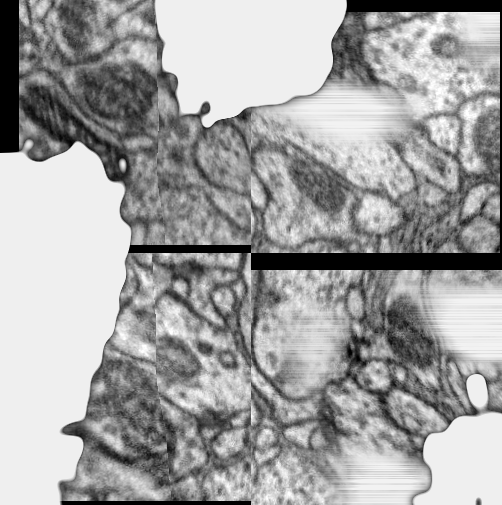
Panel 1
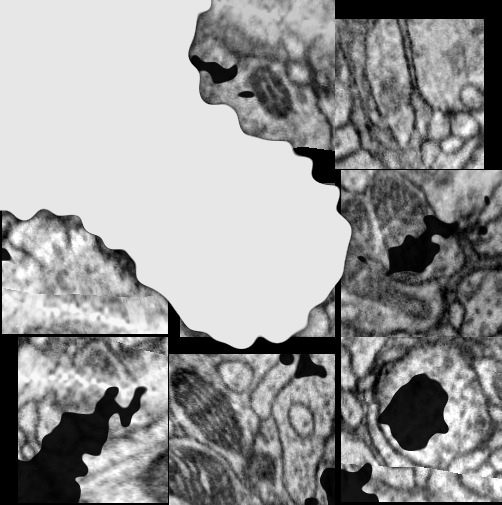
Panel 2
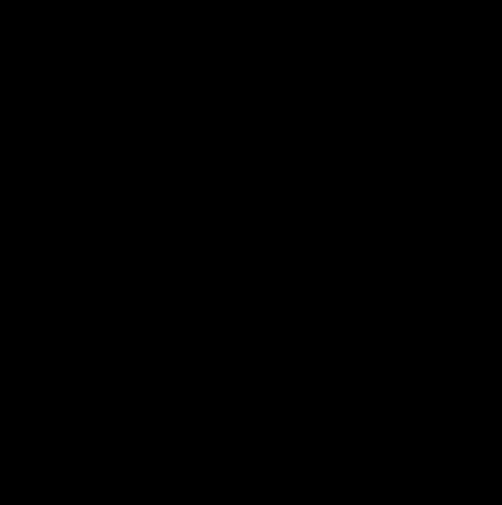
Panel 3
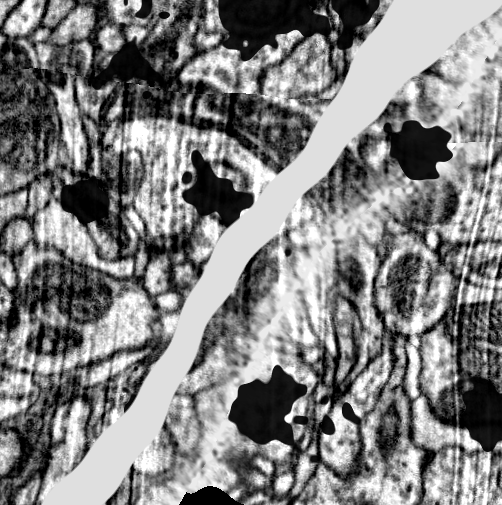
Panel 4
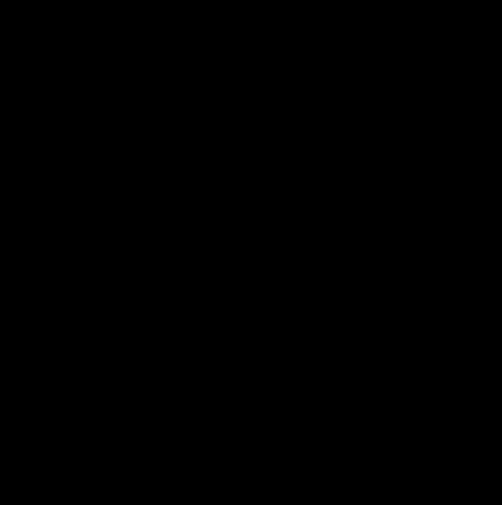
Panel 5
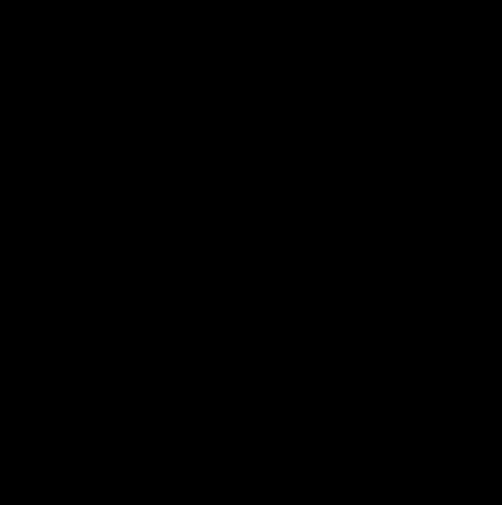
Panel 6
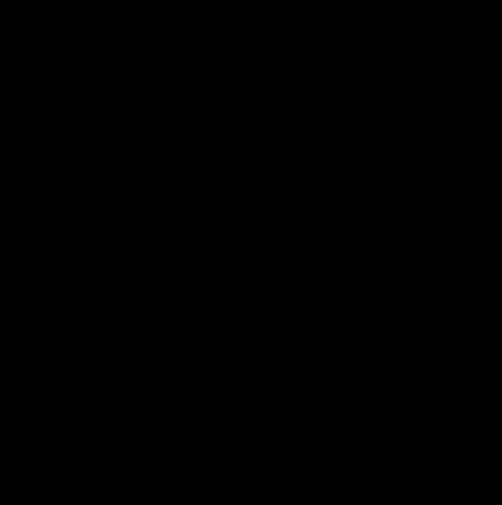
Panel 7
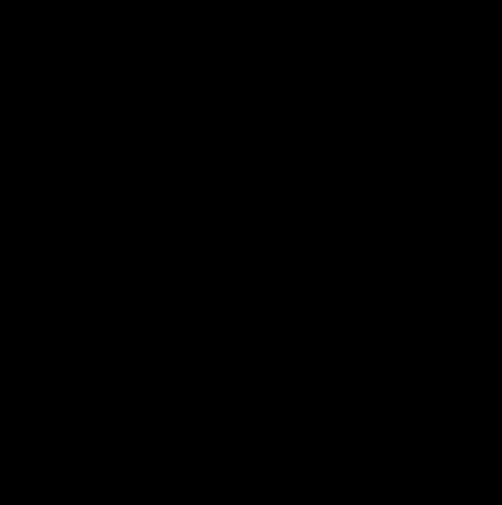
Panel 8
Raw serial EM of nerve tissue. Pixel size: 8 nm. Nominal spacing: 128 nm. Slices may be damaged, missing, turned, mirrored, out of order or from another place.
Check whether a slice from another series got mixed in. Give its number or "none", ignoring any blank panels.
none

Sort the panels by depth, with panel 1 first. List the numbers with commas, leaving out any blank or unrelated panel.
1, 2, 4

